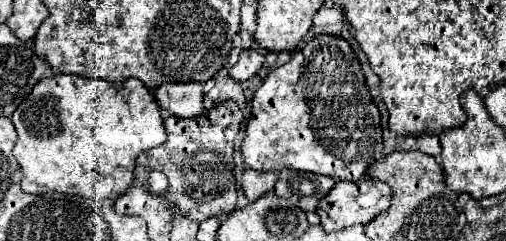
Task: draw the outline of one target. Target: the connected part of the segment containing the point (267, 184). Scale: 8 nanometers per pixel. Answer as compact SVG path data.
M246 170L244 178L242 178L242 186L244 186L244 194L250 202L258 200L262 194L272 192L274 186L278 182L278 174L274 174L274 170L270 172L258 172L258 170Z

